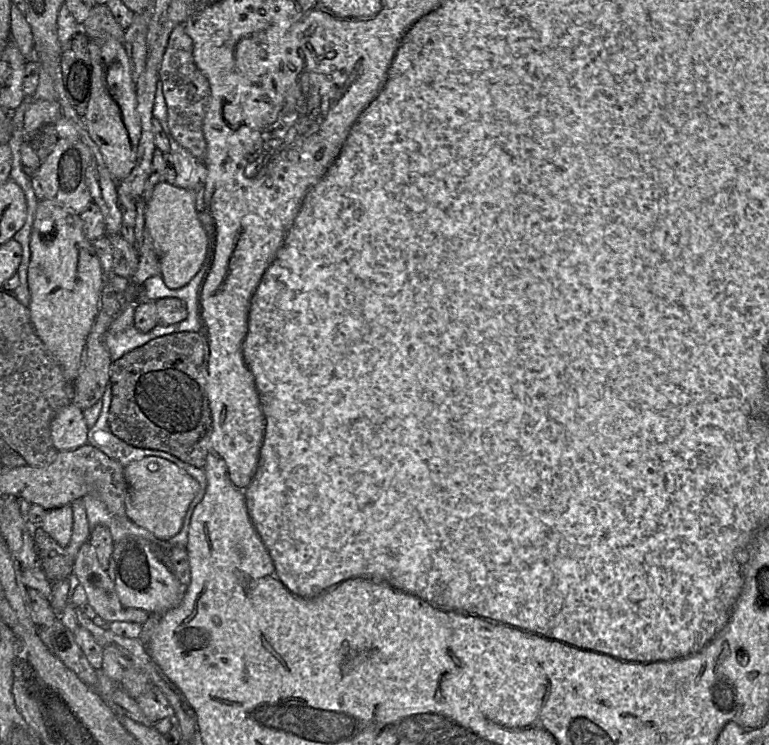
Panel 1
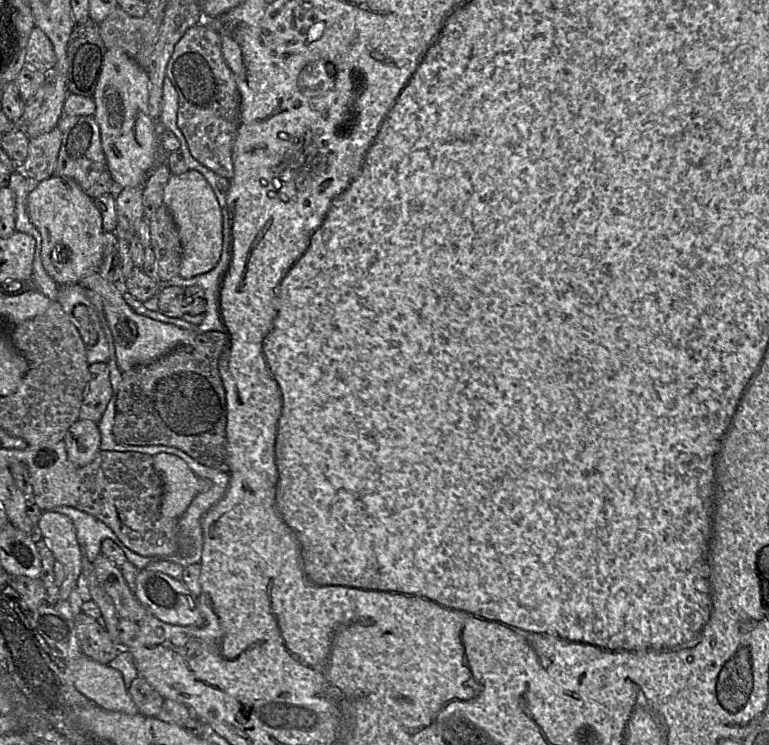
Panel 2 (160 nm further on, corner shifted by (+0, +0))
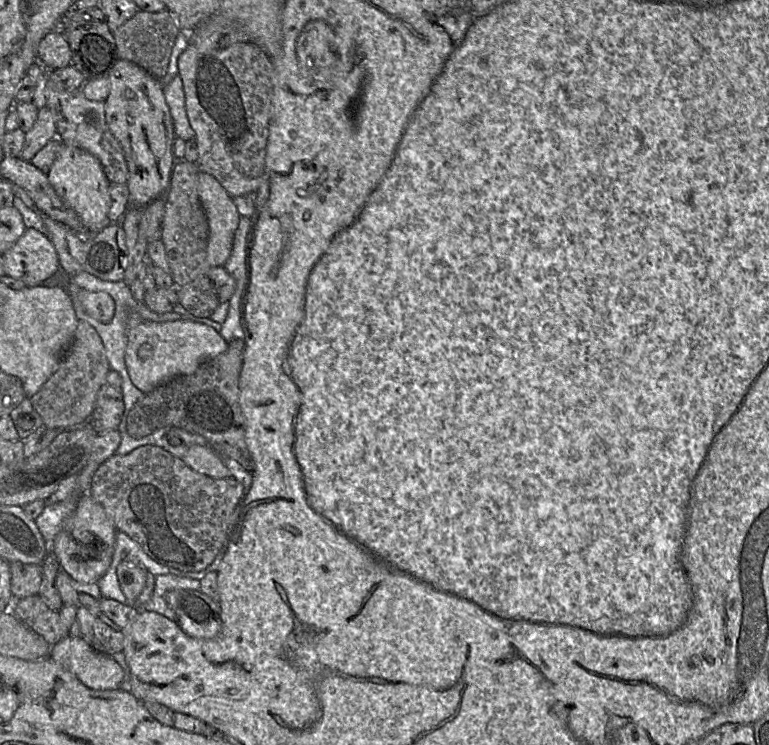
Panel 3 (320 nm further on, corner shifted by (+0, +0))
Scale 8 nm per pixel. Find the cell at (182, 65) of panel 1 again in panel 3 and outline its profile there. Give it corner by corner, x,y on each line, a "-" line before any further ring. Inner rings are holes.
233,43
209,53
188,48
178,59
189,123
196,136
200,171
213,176
231,197
255,194
264,173
266,147
273,117
273,67
269,56
253,43

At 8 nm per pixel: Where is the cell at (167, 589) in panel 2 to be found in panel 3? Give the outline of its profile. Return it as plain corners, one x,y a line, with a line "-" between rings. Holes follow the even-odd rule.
175,589
168,591
165,600
176,614
182,631
193,638
211,639
221,629
221,608
200,590

